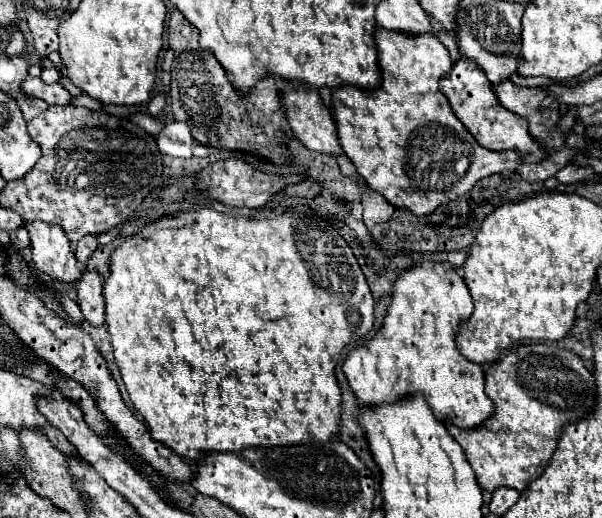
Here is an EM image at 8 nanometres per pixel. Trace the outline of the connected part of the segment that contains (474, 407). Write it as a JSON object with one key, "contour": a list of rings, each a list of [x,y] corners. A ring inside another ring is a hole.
{"contour":[[[421,262],[405,270],[393,284],[393,300],[379,334],[367,348],[355,348],[345,358],[343,372],[357,400],[379,408],[421,392],[439,422],[473,430],[489,420],[495,404],[485,394],[483,368],[467,362],[455,344],[457,330],[471,312],[471,294],[449,262]]]}

